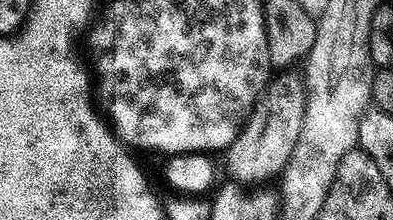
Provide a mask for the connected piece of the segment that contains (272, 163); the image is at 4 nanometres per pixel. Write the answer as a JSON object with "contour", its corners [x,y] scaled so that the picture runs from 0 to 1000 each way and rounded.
{"contour":[[[738,318],[720,323],[715,336],[700,341],[687,377],[677,386],[656,432],[656,455],[646,473],[644,500],[636,509],[616,586],[608,591],[603,627],[585,650],[583,673],[573,677],[575,764],[585,777],[583,814],[593,832],[613,845],[667,845],[674,818],[692,823],[707,809],[725,773],[725,745],[743,705],[743,682],[753,664],[753,636],[763,614],[766,545],[774,536],[776,500],[776,391],[771,350]]]}

